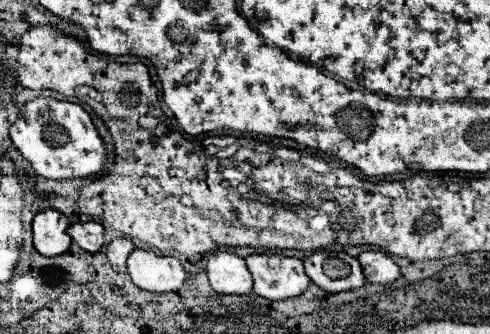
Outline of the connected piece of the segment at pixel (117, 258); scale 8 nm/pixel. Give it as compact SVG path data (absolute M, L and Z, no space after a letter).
M120 237L120 239L114 239L112 243L108 243L106 245L106 255L112 263L112 269L120 271L120 273L126 273L126 259L132 251L134 251L134 243L126 237Z

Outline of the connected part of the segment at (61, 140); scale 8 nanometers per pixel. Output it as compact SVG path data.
M38 97L38 99L28 101L22 107L16 123L10 127L10 139L16 145L16 149L22 153L22 157L30 161L32 169L38 175L46 177L46 179L60 181L60 179L86 179L86 177L94 177L94 175L102 173L102 169L106 165L106 159L108 159L104 139L98 135L98 129L94 127L94 123L92 123L90 115L84 111L84 107L78 105L78 103L54 99L54 97Z

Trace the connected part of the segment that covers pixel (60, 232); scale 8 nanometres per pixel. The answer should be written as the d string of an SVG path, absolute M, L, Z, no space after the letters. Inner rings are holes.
M44 209L34 217L34 247L38 253L46 257L62 255L70 249L72 239L66 233L70 227L70 219L56 209Z

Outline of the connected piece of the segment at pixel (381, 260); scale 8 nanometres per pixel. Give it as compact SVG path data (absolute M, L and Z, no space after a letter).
M364 251L358 255L358 261L364 269L364 277L368 279L368 283L388 285L400 277L398 265L382 251Z

